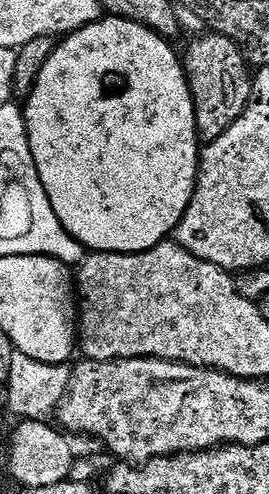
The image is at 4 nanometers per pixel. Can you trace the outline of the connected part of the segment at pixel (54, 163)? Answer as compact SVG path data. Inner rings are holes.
M105 17L92 23L89 27L83 27L80 31L74 31L71 35L63 40L64 43L55 48L52 56L46 61L46 65L41 69L36 84L32 87L32 92L26 97L23 104L24 120L26 121L26 129L28 130L28 140L30 141L30 149L34 153L34 165L38 169L38 177L42 181L42 185L46 189L46 197L50 197L50 205L54 209L54 213L58 217L58 221L62 221L62 225L74 236L79 243L89 252L98 251L117 251L123 255L132 255L135 251L148 251L151 247L165 242L175 232L176 227L180 223L181 217L186 213L186 209L190 205L192 195L196 191L196 177L198 174L198 136L196 134L196 118L194 117L194 105L192 104L192 94L188 88L188 82L184 76L184 65L181 56L176 55L176 51L172 48L173 44L169 40L163 39L158 33L154 33L149 27L143 27L140 23L135 23L129 19L118 19L115 17Z

